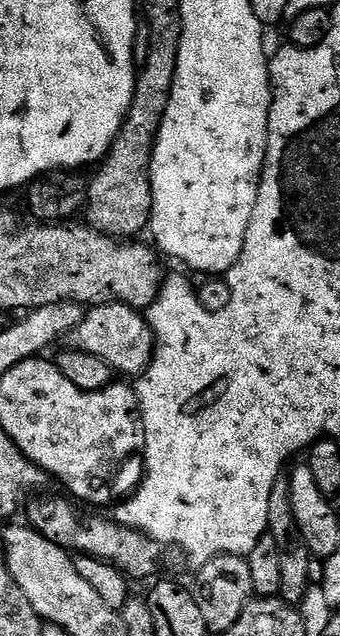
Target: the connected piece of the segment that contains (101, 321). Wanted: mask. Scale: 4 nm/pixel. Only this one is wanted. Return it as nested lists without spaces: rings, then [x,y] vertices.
[[[108,304],[92,306],[85,311],[78,327],[68,336],[71,350],[88,352],[88,356],[100,356],[119,375],[141,376],[154,359],[154,332],[146,320],[145,313],[125,306]]]

